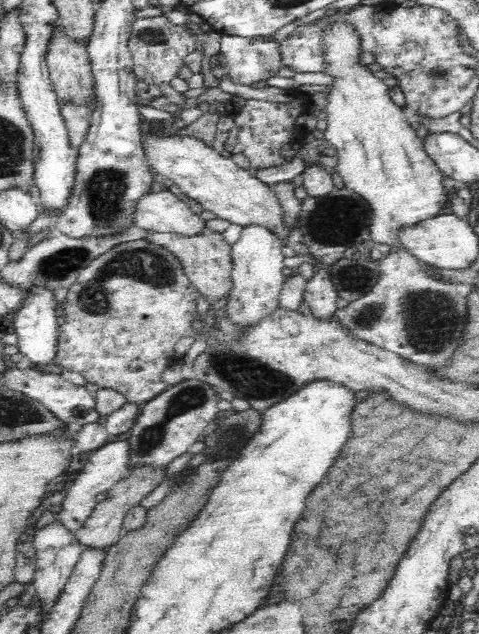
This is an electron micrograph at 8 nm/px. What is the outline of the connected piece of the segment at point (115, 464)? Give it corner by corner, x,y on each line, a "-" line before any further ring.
120,440
119,442
110,442
94,451
84,468
77,472
76,480
66,486
66,496
62,500
62,508
57,513
58,521
62,521
65,527
76,532
89,517
89,514
96,506
96,496
100,493
110,490
116,482
123,480
131,470
130,463
130,442
129,440

